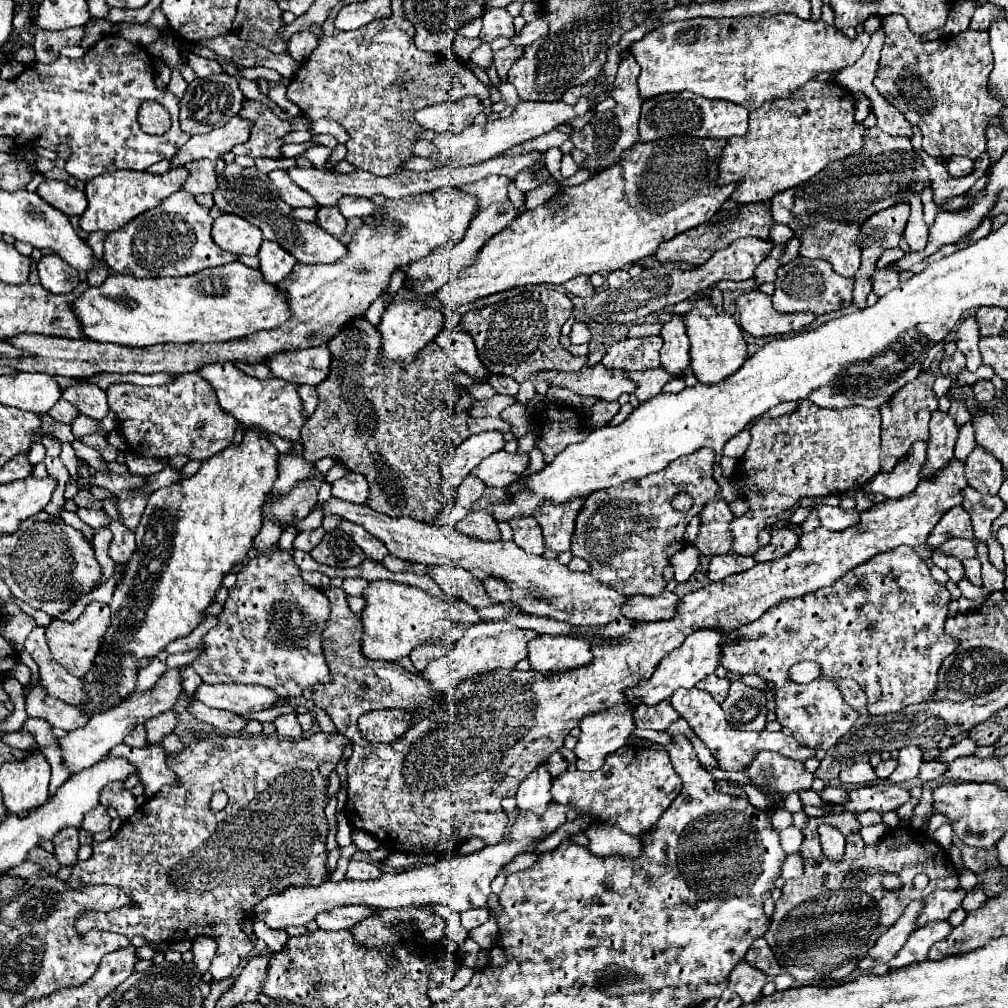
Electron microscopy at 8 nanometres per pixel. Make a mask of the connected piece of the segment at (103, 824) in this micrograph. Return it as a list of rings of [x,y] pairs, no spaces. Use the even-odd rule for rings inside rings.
[[[99,804],[99,806],[93,808],[91,812],[87,812],[81,828],[87,830],[87,832],[91,832],[91,834],[95,834],[95,832],[101,832],[101,830],[107,830],[109,824],[111,824],[111,818],[109,818],[109,814],[107,814],[107,808]]]

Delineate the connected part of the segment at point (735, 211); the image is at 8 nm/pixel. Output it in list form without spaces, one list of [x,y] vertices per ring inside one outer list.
[[[745,204],[745,206],[737,206],[731,210],[719,210],[711,220],[707,220],[705,224],[683,232],[681,236],[675,236],[671,240],[667,240],[665,244],[661,244],[661,248],[657,250],[657,258],[661,262],[671,260],[671,262],[685,262],[685,264],[693,264],[693,266],[701,266],[709,260],[709,256],[713,256],[713,252],[729,246],[731,242],[745,238],[745,236],[753,236],[753,238],[761,238],[761,240],[769,240],[771,236],[771,226],[773,226],[773,218],[771,212],[765,204]]]

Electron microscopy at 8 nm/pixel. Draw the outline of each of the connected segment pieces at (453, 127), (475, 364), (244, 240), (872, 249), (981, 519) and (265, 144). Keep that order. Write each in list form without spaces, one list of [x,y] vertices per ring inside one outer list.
[[[467,96],[455,102],[443,102],[435,106],[427,106],[423,110],[417,110],[413,118],[417,124],[425,130],[431,130],[435,134],[441,132],[463,132],[467,126],[473,124],[473,118],[483,112],[485,106],[479,98]]]
[[[457,326],[453,330],[441,330],[435,340],[465,374],[469,374],[475,382],[487,382],[487,368],[477,358],[477,350],[469,334]]]
[[[221,214],[215,222],[213,222],[213,242],[227,250],[233,252],[235,256],[255,256],[259,252],[261,246],[261,232],[257,226],[249,224],[247,220],[243,220],[241,216],[233,216],[233,214]]]
[[[901,202],[873,214],[861,226],[859,240],[863,244],[861,248],[863,258],[861,258],[861,268],[855,274],[855,290],[853,290],[853,302],[857,308],[867,306],[865,302],[871,292],[869,276],[875,272],[875,262],[885,250],[899,246],[907,218],[909,218],[909,202]]]
[[[969,484],[963,490],[963,502],[961,506],[969,512],[971,516],[971,524],[973,524],[973,532],[975,532],[975,540],[987,544],[989,548],[989,562],[997,568],[997,570],[1005,570],[1005,562],[1003,562],[1003,548],[1001,544],[997,544],[997,540],[991,536],[991,524],[995,518],[1001,516],[1001,512],[1005,510],[1005,502],[999,496],[987,496],[981,494],[977,490],[973,490]]]
[[[245,100],[243,108],[239,110],[241,118],[251,120],[251,136],[245,144],[235,146],[235,156],[251,156],[251,158],[273,158],[279,160],[281,148],[285,146],[283,136],[293,132],[293,124],[289,120],[279,118],[267,104],[257,100]]]

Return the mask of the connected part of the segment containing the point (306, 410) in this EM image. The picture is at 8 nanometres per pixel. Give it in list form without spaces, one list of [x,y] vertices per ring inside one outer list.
[[[299,386],[297,388],[297,392],[299,392],[299,396],[301,396],[301,414],[305,416],[305,418],[309,418],[313,412],[315,412],[315,408],[317,408],[317,392],[315,392],[315,386]]]

